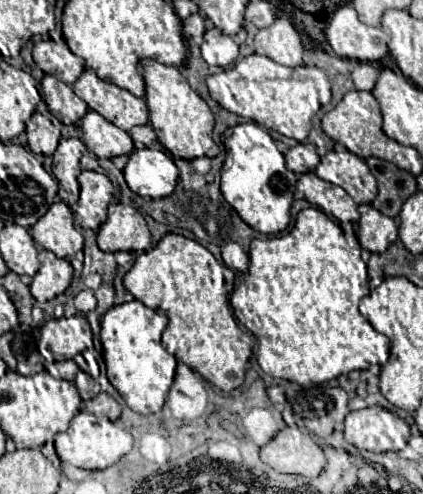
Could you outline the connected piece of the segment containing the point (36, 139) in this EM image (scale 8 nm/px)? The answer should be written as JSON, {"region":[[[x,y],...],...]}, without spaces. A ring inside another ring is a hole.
{"region":[[[34,112],[26,124],[28,146],[34,154],[52,154],[60,141],[60,130],[40,112]]]}

